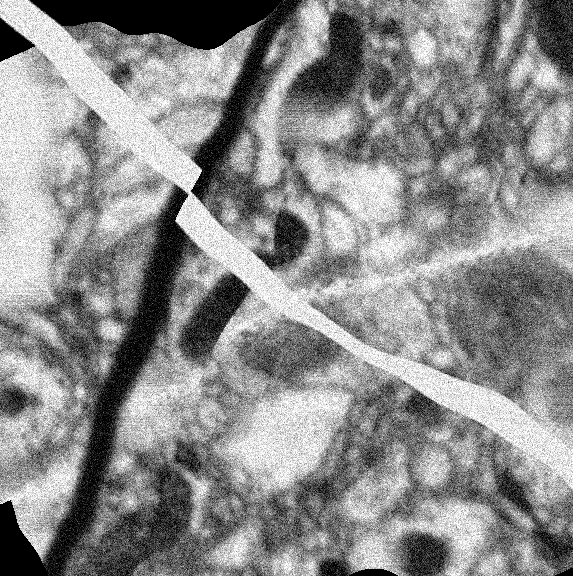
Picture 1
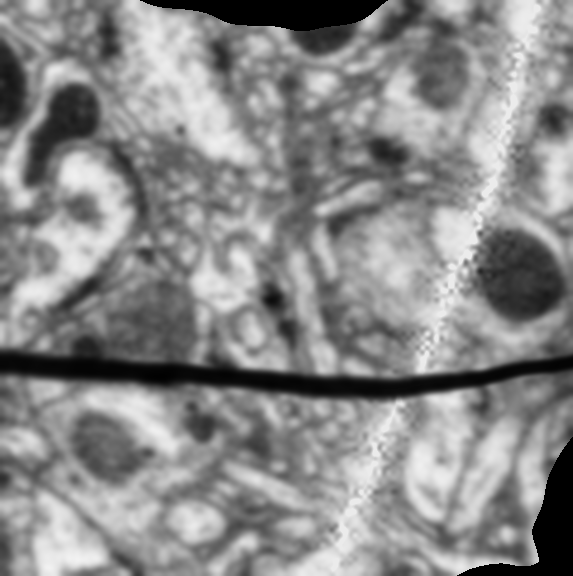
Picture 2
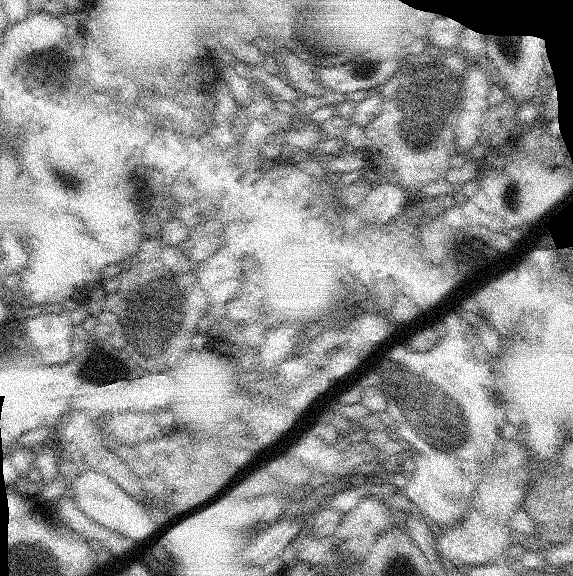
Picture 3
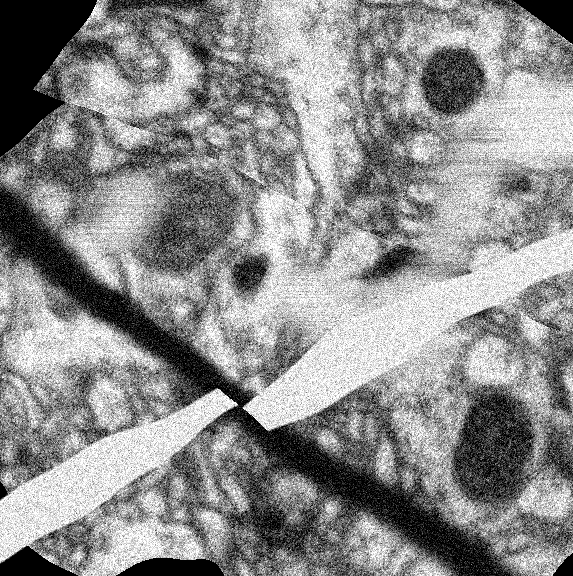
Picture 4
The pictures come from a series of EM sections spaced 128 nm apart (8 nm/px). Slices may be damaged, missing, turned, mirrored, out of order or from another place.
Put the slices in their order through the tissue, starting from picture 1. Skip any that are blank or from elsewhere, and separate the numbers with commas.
1, 4, 2, 3

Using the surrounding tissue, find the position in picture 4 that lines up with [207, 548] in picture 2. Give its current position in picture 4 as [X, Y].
[88, 411]

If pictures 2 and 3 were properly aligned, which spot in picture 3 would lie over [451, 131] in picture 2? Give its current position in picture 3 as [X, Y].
[439, 136]

